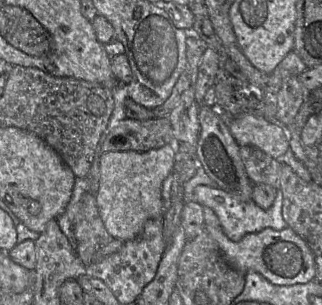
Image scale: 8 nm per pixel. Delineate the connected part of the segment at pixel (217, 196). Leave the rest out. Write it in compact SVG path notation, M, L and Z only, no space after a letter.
M199 185L195 188L193 201L211 208L217 215L225 234L234 242L240 241L247 234L258 233L266 228L283 230L289 227L283 217L283 194L281 189L277 190L276 198L268 209L262 209L253 200L241 201L218 187L208 185Z

